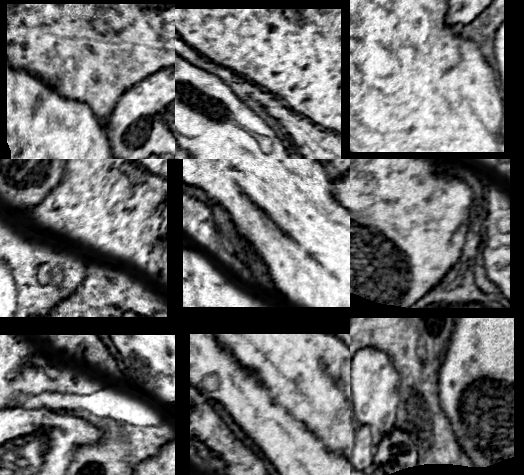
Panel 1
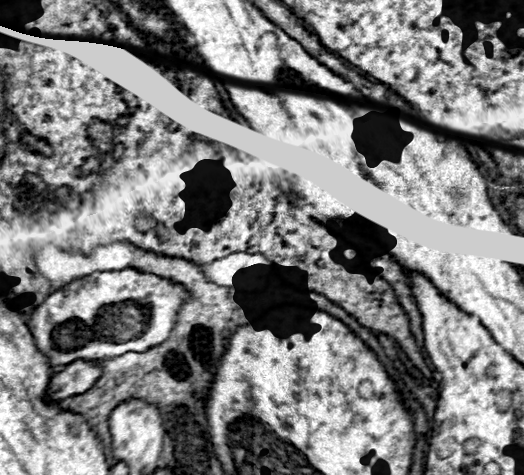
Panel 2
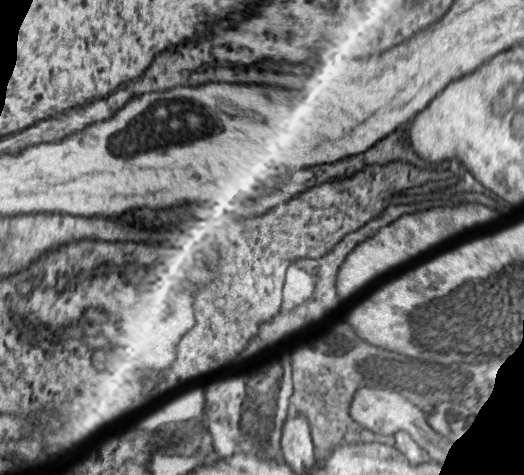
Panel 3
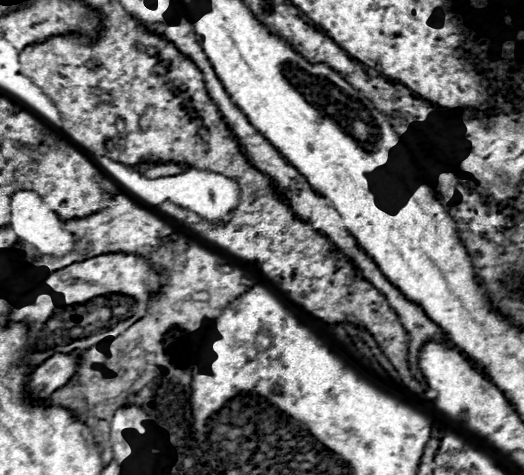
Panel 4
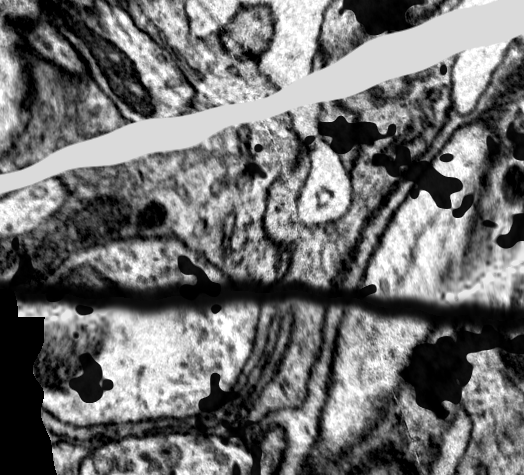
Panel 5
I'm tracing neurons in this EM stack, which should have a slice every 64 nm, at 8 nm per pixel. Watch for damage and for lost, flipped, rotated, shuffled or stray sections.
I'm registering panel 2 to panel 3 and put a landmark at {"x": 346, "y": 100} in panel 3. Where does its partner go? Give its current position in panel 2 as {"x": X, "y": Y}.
{"x": 448, "y": 199}

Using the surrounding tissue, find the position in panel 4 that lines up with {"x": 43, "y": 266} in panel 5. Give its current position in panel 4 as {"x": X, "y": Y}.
{"x": 191, "y": 465}

